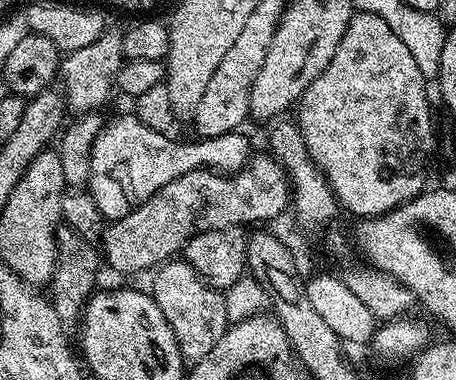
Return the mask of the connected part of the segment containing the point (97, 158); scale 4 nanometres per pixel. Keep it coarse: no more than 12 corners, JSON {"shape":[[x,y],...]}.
{"shape":[[135,113],[101,126],[87,190],[121,219],[191,171],[240,171],[240,131],[179,143]]}

